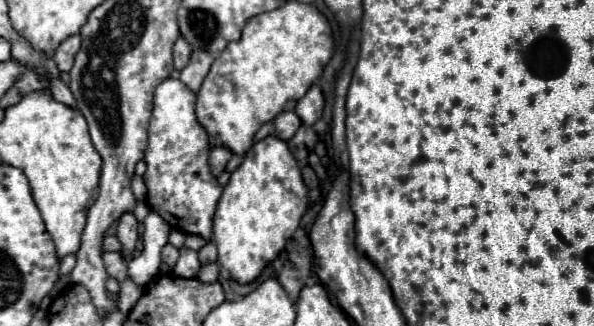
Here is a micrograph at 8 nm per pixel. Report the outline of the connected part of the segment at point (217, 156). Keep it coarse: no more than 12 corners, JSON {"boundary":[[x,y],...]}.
{"boundary":[[213,147],[209,155],[211,173],[217,177],[225,169],[231,151]]}

